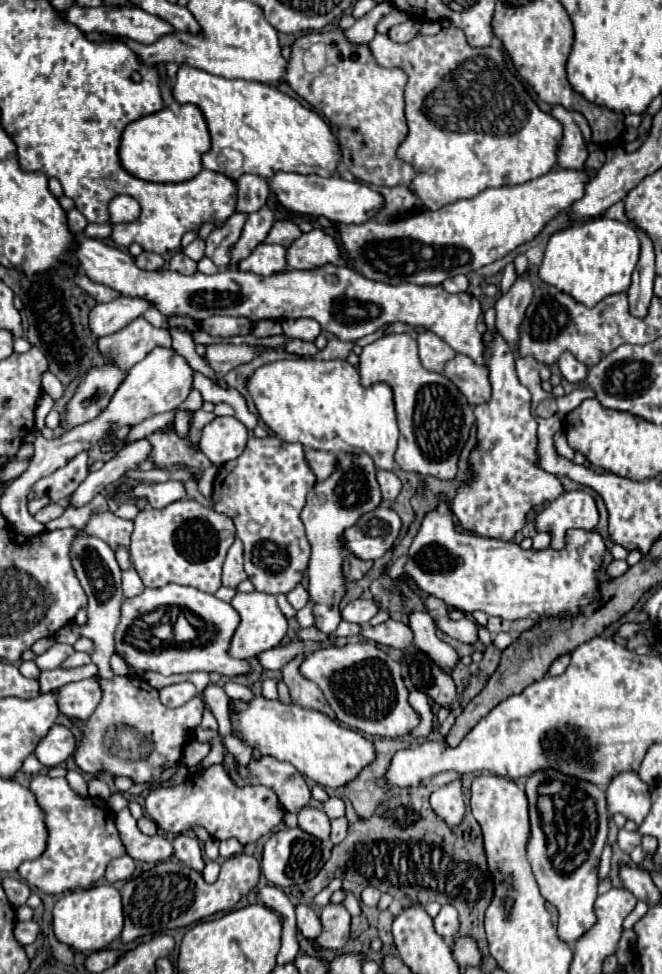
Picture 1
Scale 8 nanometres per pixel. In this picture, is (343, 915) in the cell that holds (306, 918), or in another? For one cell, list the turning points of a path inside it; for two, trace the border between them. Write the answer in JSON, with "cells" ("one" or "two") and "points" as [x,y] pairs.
{"cells":"two","points":[[316,943],[319,939],[319,936],[321,936],[321,932],[323,931],[319,912]]}

